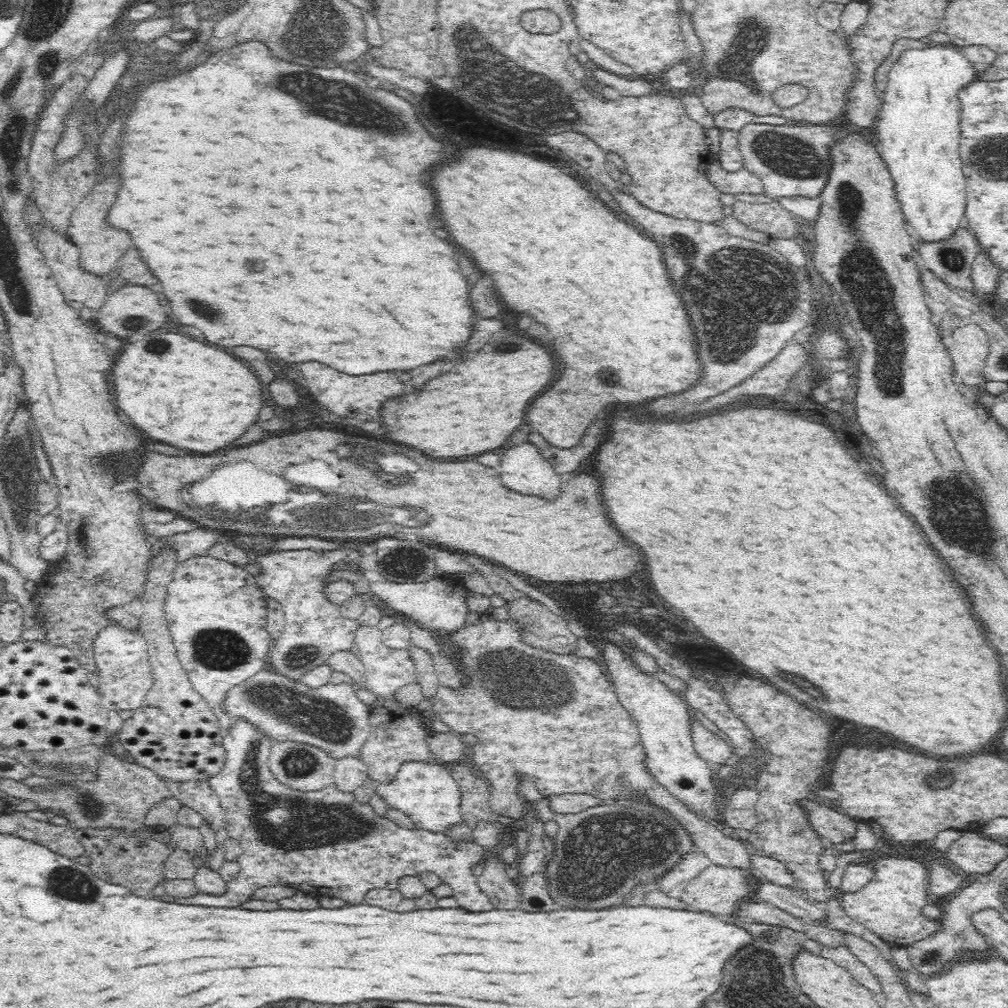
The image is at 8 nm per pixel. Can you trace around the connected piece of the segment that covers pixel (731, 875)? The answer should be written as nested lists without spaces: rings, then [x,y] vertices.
[[[712,863],[706,865],[704,870],[701,870],[692,880],[686,881],[684,886],[682,883],[679,884],[678,898],[702,911],[710,911],[717,915],[732,915],[741,898],[754,891],[755,884],[753,873],[742,867]]]

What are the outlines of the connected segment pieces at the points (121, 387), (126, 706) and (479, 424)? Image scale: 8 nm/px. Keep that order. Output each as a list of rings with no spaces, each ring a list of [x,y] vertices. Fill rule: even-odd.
[[[168,332],[168,346],[164,352],[150,352],[144,348],[142,340],[123,344],[114,356],[116,364],[109,371],[112,384],[116,388],[114,398],[120,410],[148,436],[156,440],[166,440],[166,444],[190,450],[212,452],[228,446],[232,440],[240,438],[258,418],[262,406],[262,388],[256,376],[244,366],[242,360],[228,354],[226,350],[206,346],[204,342],[192,340],[188,336]]]
[[[111,622],[104,630],[99,630],[92,641],[93,660],[97,666],[98,687],[102,696],[100,703],[108,711],[135,711],[154,684],[146,652],[146,638],[137,628],[131,630]]]
[[[486,344],[474,358],[456,364],[446,372],[448,380],[430,380],[422,390],[398,400],[386,402],[382,410],[382,426],[390,430],[394,440],[426,450],[430,456],[454,458],[480,454],[498,448],[524,422],[530,400],[548,386],[556,370],[552,354],[536,344],[530,348],[498,350]]]

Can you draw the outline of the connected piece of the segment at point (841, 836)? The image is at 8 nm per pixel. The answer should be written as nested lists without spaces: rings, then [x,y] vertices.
[[[802,800],[800,804],[807,812],[810,826],[833,845],[853,840],[857,831],[854,818],[834,811],[827,802],[820,800]]]

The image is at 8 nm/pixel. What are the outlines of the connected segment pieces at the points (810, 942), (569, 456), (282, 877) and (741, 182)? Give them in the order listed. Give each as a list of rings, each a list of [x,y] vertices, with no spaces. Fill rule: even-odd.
[[[808,936],[808,940],[804,942],[804,948],[812,954],[833,960],[836,964],[852,973],[856,980],[866,982],[866,988],[878,990],[876,977],[863,966],[863,963],[849,951],[849,948],[845,944],[824,945],[824,943],[820,943],[820,941],[816,941]]]
[[[593,425],[582,437],[580,444],[572,448],[556,448],[546,444],[538,434],[530,434],[528,440],[538,449],[538,452],[552,465],[554,471],[559,475],[566,473],[575,473],[585,459],[588,459],[591,453],[598,445],[601,429]]]
[[[246,719],[240,720],[244,720],[244,722],[239,722],[237,726],[234,726],[232,730],[228,732],[228,734],[224,735],[227,737],[224,738],[222,745],[226,749],[226,758],[228,758],[228,760],[223,760],[223,763],[217,768],[217,773],[214,773],[207,778],[207,783],[215,792],[215,795],[219,798],[219,803],[223,811],[224,829],[228,832],[228,837],[234,838],[242,847],[243,852],[235,860],[240,865],[241,870],[238,872],[236,878],[227,882],[227,890],[220,896],[196,893],[190,898],[172,898],[171,896],[164,895],[160,897],[160,900],[171,903],[188,903],[189,905],[236,908],[243,902],[248,902],[248,900],[252,898],[252,894],[254,894],[254,892],[258,889],[261,889],[263,886],[295,885],[303,887],[306,885],[308,888],[313,890],[313,892],[325,892],[327,895],[338,896],[338,898],[343,898],[346,902],[354,902],[354,904],[356,904],[356,902],[363,902],[363,894],[368,889],[396,889],[397,880],[400,877],[418,877],[421,872],[432,872],[432,874],[439,876],[443,883],[446,882],[452,890],[456,890],[456,894],[458,894],[456,898],[458,898],[460,908],[476,910],[476,912],[480,912],[480,910],[490,910],[490,908],[492,908],[489,898],[476,886],[475,876],[471,871],[471,867],[474,864],[480,863],[487,858],[486,848],[484,848],[484,846],[480,846],[475,839],[453,839],[445,832],[430,832],[418,827],[402,828],[402,826],[398,826],[395,823],[392,824],[392,822],[388,822],[388,817],[380,817],[380,814],[376,813],[376,810],[374,810],[368,802],[360,802],[360,800],[356,799],[353,792],[340,789],[340,787],[338,787],[338,785],[334,782],[323,786],[321,789],[311,791],[294,789],[294,787],[286,785],[284,782],[280,782],[280,780],[276,779],[276,776],[272,774],[270,764],[268,764],[268,754],[270,754],[270,744],[272,744],[272,740],[261,730],[255,728],[253,724],[247,722]]]
[[[710,159],[707,162],[705,173],[721,193],[735,196],[742,193],[753,195],[764,192],[762,180],[745,168],[729,172],[723,169],[720,162]]]

